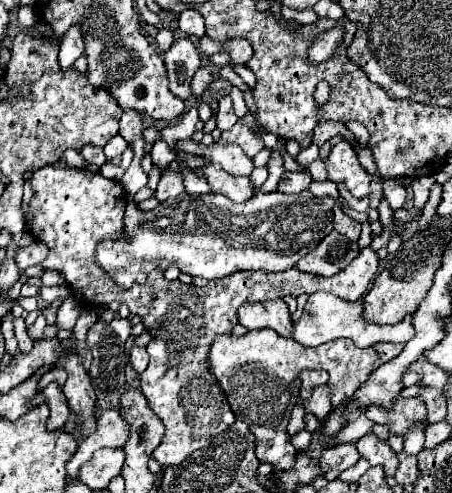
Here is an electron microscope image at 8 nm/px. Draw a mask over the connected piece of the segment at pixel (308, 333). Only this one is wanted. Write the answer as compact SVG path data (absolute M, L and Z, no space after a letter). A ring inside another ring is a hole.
M324 291L316 292L308 298L302 316L298 320L292 320L292 330L294 330L294 340L308 348L320 346L324 342L338 340L338 338L348 338L358 348L370 348L378 342L408 342L414 336L412 316L404 318L398 326L370 326L370 324L362 322L362 304L360 302L344 302Z

